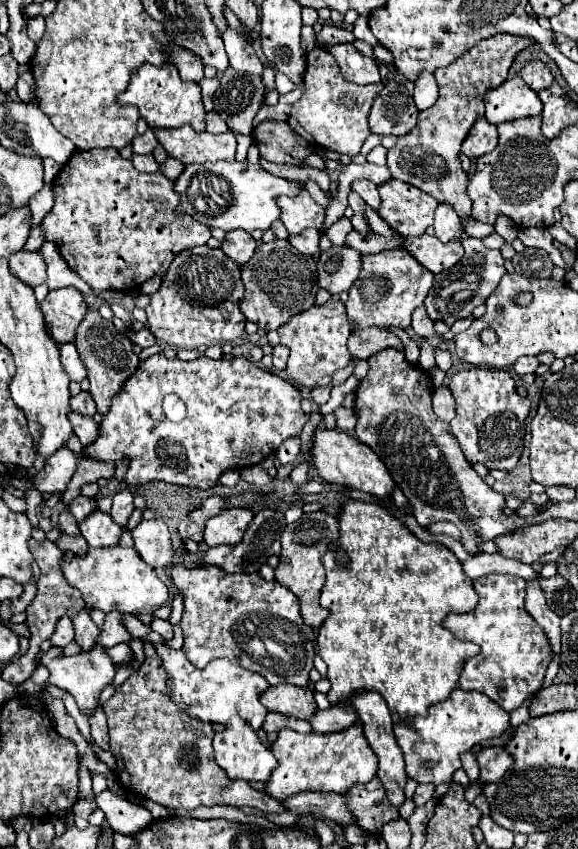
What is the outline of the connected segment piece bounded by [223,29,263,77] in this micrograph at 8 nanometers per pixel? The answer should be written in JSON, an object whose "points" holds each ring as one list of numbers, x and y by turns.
{"points":[[227,29,223,33,223,41,225,41,225,51,229,57,229,65,235,71,243,71,243,73,251,73,251,75,263,75,263,65,257,59,253,47,233,29]]}

